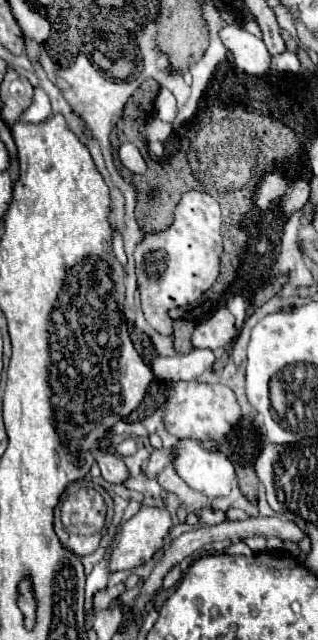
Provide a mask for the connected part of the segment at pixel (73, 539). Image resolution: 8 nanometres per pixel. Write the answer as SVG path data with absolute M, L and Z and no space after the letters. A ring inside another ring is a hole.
M60 506L56 508L56 520L54 520L54 530L58 534L58 538L62 540L62 544L70 550L74 550L78 556L86 556L96 552L96 548L100 546L100 540L104 538L106 532L98 532L98 534L90 534L90 536L78 536L78 534L70 534L66 532L62 520L60 520Z

